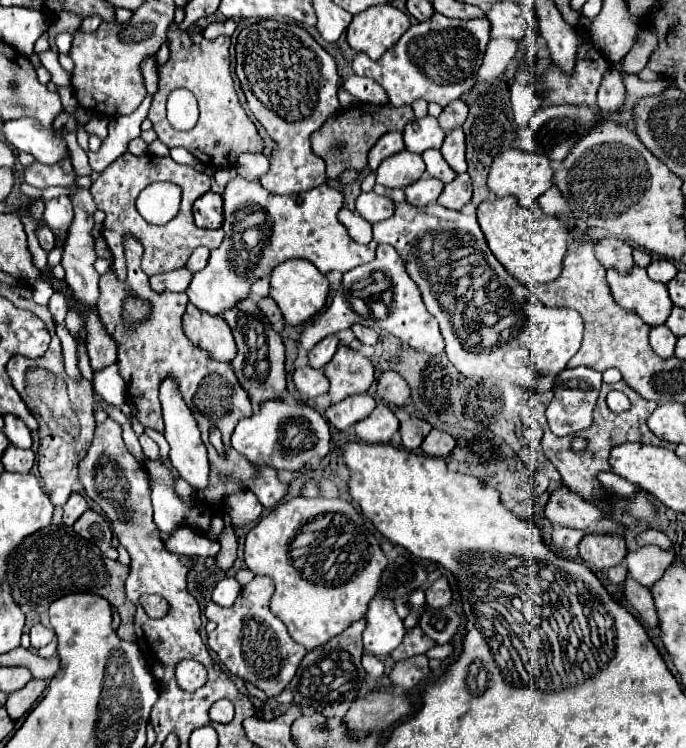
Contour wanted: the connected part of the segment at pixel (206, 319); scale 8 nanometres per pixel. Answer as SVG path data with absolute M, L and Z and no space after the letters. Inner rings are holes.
M189 303L183 315L183 331L193 345L205 349L215 361L233 361L237 347L223 317L199 311Z

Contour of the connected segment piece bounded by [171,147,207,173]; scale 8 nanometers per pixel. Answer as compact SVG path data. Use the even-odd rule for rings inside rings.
M173 147L171 149L171 159L173 161L177 161L177 163L181 163L181 165L193 165L197 171L205 171L207 167L195 157L195 155L191 155L187 149L183 149L183 147Z

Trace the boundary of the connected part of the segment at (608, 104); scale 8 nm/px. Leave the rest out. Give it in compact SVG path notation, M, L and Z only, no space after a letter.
M611 67L605 73L601 87L597 91L597 105L605 113L615 113L621 109L623 103L625 103L625 87L623 87L619 73Z

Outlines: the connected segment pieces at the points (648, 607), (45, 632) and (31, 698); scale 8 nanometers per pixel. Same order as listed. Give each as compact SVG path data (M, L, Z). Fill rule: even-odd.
M627 577L623 581L623 595L625 595L627 603L638 612L644 621L649 623L649 627L657 629L658 618L651 591L647 587L639 585L635 579Z
M41 623L33 625L33 627L31 627L31 631L29 631L29 635L31 635L31 647L33 647L33 649L39 649L39 647L47 645L47 643L55 637L55 633L53 633L51 629L43 627Z
M31 679L23 689L11 693L9 699L7 699L7 705L5 705L9 717L15 719L15 721L17 721L19 717L23 717L23 715L35 705L35 701L37 701L39 695L45 691L45 687L47 687L45 681L41 681L41 679Z

